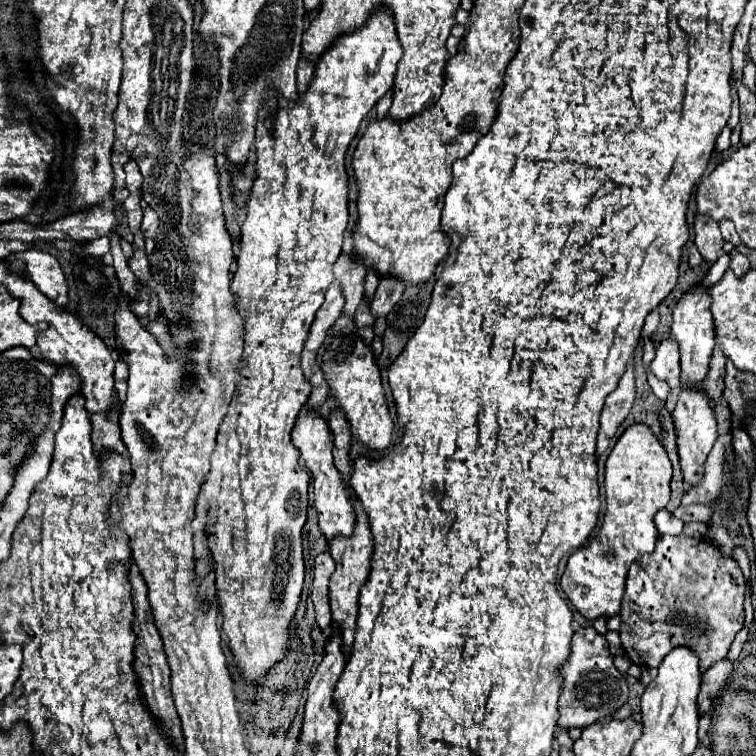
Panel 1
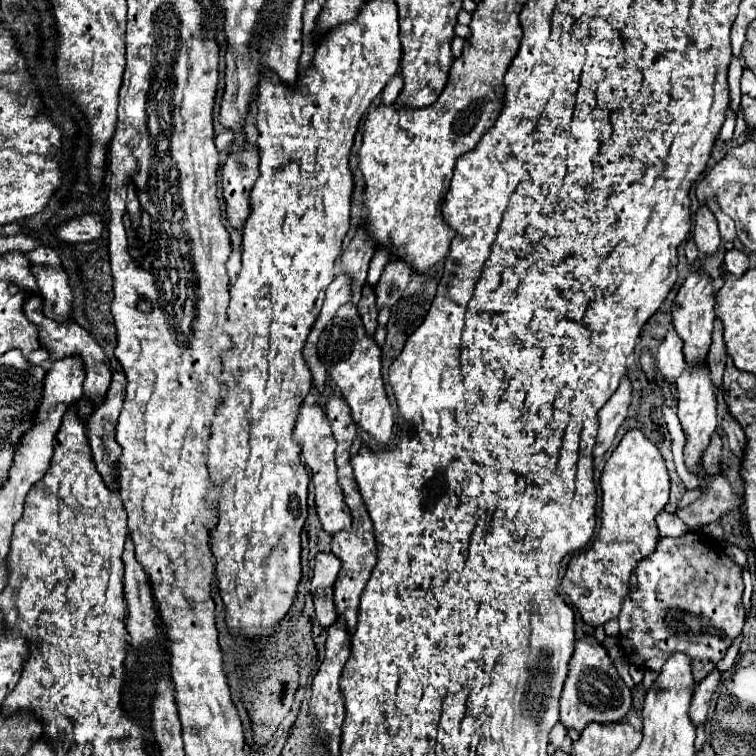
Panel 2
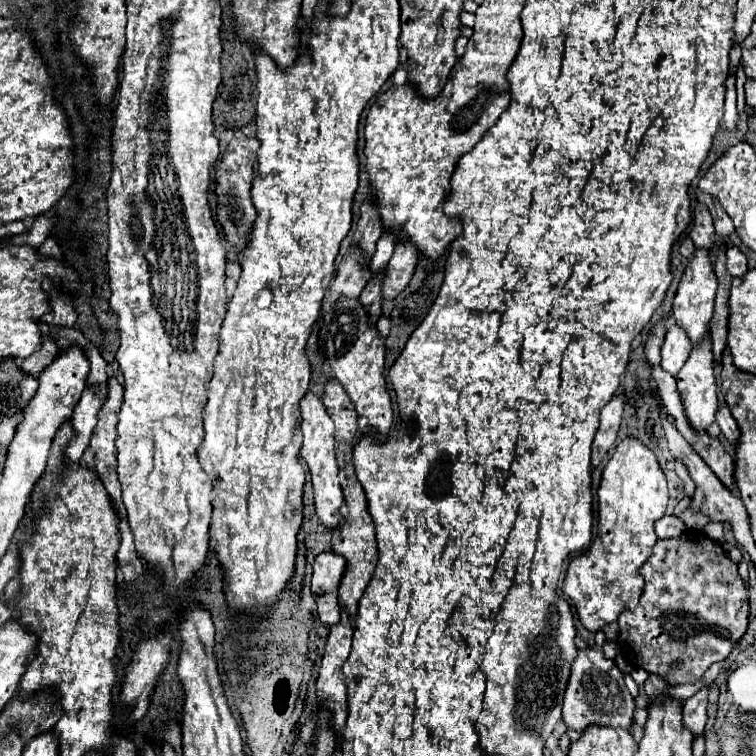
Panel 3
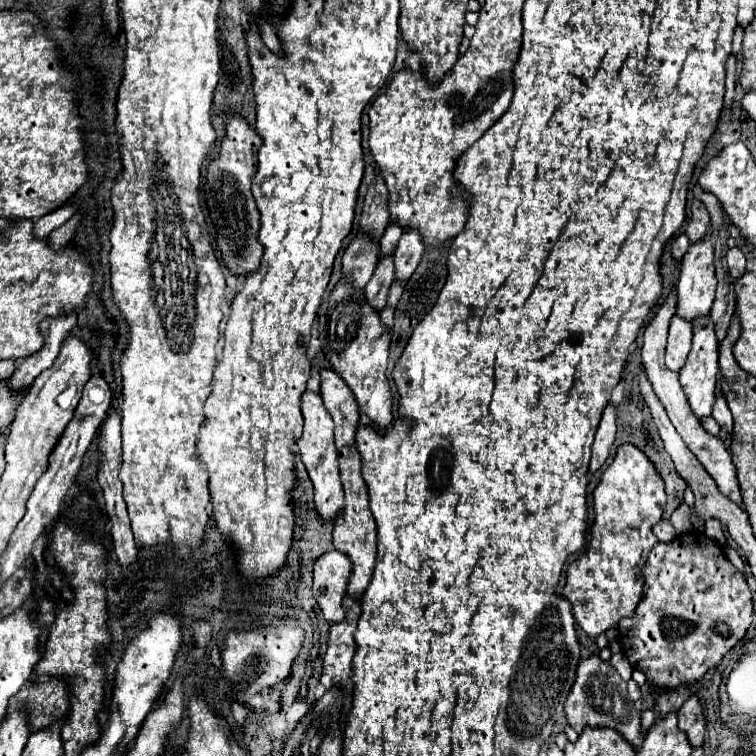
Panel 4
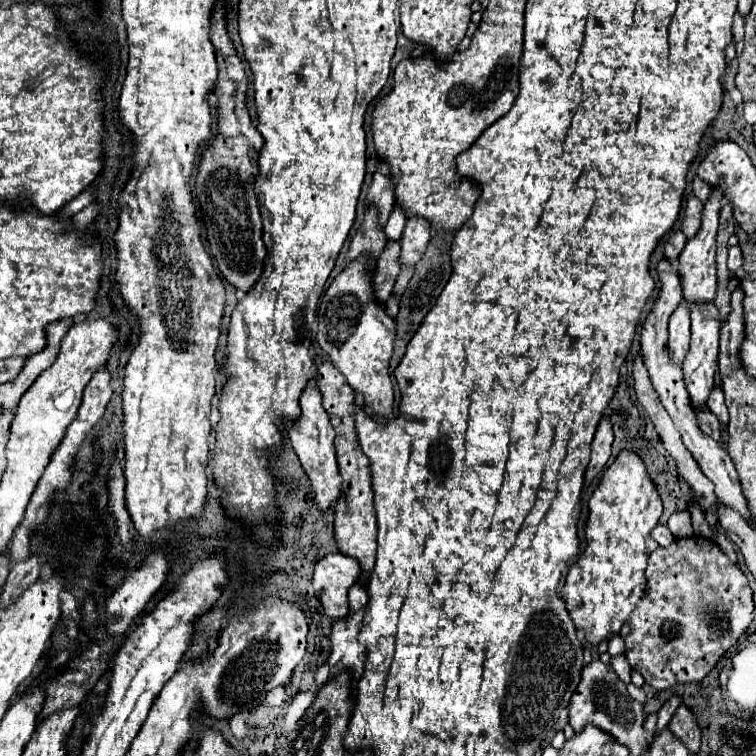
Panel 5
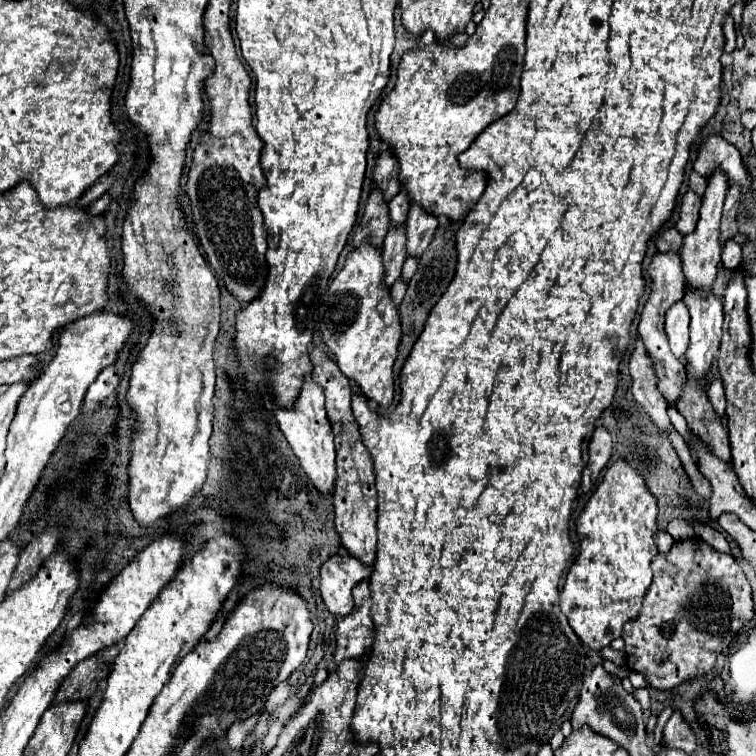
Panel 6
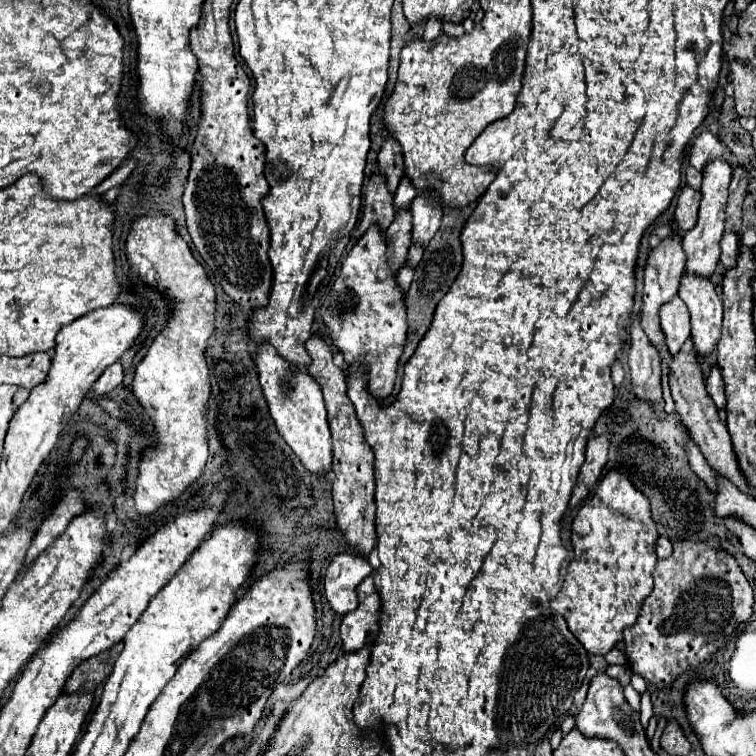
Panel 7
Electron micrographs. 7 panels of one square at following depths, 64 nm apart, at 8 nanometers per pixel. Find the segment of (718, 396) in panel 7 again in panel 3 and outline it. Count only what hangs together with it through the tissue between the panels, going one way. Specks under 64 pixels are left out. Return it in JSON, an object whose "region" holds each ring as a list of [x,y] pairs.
{"region":[[[726,406],[716,412],[716,422],[718,422],[724,438],[726,438],[732,446],[736,446],[736,444],[738,444],[738,438],[740,438],[740,428],[738,428],[736,420],[732,418],[732,414],[730,414],[730,410],[728,410]]]}

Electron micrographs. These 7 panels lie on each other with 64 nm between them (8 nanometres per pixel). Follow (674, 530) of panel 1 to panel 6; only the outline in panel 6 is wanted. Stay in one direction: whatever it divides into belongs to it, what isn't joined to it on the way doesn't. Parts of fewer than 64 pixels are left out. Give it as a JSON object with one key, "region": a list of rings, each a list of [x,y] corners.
{"region":[[[658,530],[654,534],[654,542],[656,542],[656,546],[658,546],[660,552],[668,552],[672,548],[672,544],[674,544],[674,538],[666,530]]]}

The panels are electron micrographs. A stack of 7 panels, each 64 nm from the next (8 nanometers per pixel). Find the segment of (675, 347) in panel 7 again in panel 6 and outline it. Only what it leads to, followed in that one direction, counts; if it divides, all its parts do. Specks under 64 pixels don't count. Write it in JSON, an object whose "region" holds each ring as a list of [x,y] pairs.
{"region":[[[680,300],[670,308],[670,312],[666,312],[666,334],[668,334],[672,354],[676,358],[682,358],[688,348],[688,326],[690,326],[688,308]]]}

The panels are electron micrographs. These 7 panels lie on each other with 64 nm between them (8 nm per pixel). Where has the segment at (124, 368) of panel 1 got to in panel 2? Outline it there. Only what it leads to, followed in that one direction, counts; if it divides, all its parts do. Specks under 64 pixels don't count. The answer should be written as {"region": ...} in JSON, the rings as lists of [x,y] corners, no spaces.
{"region":[[[118,368],[114,372],[112,386],[108,398],[104,400],[104,406],[98,406],[88,416],[90,420],[86,424],[94,464],[110,488],[118,488],[114,462],[120,458],[122,446],[118,446],[116,442],[116,418],[124,404],[124,396],[126,396],[124,390],[126,390],[126,374],[122,368]]]}

